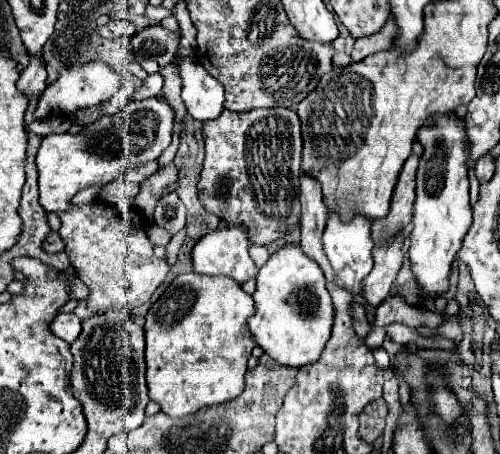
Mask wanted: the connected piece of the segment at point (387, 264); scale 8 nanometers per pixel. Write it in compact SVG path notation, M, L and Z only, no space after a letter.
M401 235L399 239L393 239L393 243L387 245L377 245L373 249L373 257L375 257L375 267L373 271L363 279L363 301L365 305L377 309L383 299L389 295L397 271L401 269L403 263L403 251L401 251Z

